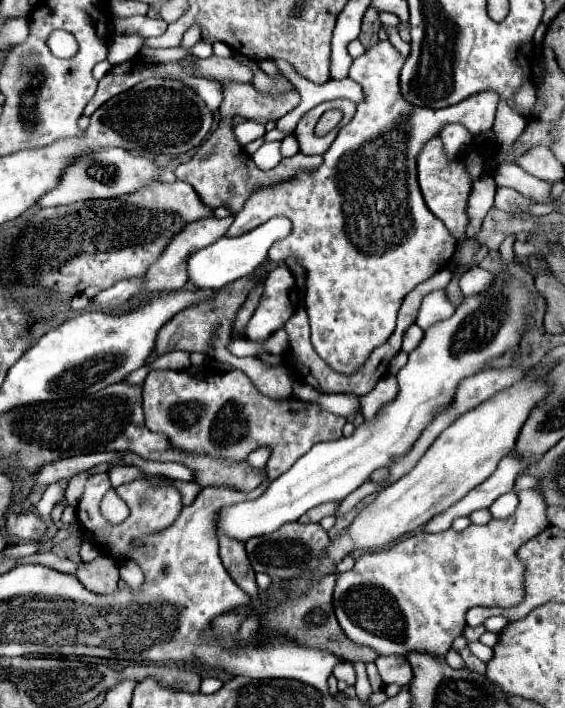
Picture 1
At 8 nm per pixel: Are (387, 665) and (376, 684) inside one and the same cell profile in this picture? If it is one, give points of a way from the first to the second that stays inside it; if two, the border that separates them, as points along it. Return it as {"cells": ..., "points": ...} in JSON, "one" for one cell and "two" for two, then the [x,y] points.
{"cells":"two","points":[[375,662],[376,666],[378,667],[378,672],[380,673],[380,676],[382,677],[382,680],[385,685]]}

